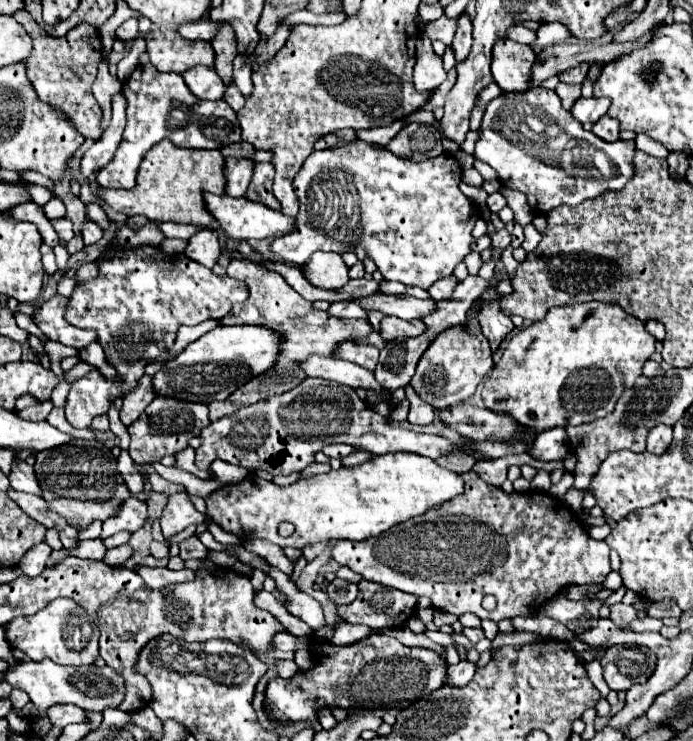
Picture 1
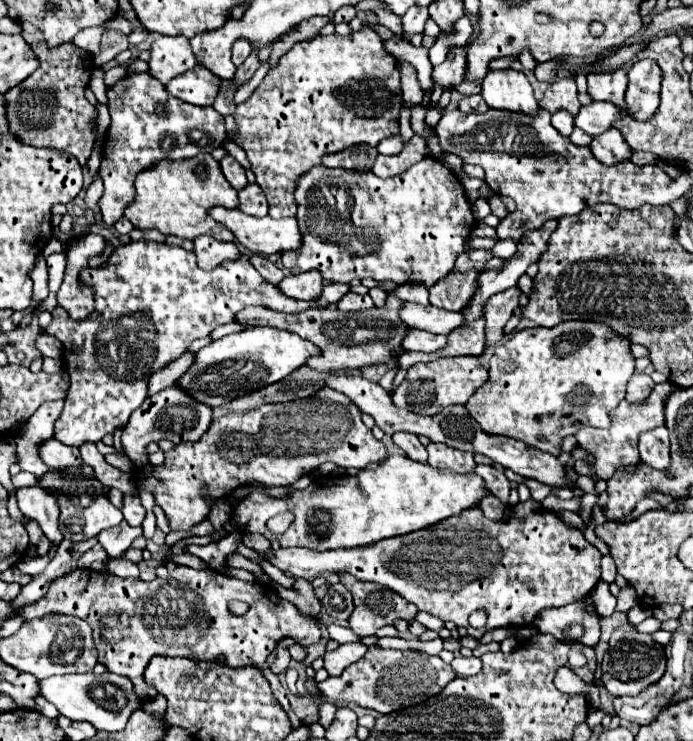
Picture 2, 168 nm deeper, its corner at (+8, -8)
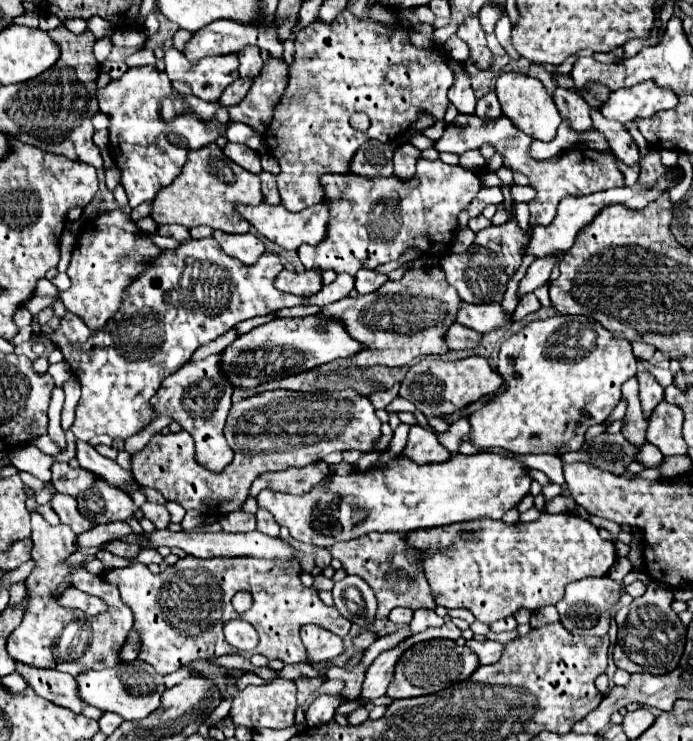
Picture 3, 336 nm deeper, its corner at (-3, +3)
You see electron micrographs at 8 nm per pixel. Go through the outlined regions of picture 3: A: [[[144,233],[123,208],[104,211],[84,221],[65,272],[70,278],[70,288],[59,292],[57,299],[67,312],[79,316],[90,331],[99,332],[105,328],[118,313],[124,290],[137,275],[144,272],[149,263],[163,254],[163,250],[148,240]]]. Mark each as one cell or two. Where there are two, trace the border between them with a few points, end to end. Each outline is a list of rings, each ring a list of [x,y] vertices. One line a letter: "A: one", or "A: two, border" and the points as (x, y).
A: one

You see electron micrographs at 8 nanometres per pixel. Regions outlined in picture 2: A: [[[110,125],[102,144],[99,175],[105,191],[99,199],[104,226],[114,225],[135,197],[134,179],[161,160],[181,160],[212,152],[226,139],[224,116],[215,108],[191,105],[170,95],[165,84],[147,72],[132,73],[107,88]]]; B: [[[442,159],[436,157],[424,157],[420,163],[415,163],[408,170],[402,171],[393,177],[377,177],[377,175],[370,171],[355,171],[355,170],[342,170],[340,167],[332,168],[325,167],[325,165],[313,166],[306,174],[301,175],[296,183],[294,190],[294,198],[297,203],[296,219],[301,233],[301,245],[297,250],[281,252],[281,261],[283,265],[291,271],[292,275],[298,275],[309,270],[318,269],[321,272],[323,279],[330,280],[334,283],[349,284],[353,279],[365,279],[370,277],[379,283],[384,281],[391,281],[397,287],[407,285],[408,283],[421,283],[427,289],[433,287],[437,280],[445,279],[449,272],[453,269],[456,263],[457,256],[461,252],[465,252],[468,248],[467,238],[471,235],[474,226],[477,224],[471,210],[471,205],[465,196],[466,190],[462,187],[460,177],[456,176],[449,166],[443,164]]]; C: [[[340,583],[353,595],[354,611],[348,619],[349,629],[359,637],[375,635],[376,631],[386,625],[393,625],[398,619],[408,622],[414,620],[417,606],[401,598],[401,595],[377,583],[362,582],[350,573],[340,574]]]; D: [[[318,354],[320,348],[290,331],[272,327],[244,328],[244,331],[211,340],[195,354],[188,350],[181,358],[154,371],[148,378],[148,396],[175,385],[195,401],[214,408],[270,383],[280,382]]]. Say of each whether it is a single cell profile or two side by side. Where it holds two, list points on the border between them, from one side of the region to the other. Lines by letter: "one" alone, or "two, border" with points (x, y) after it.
A: one
B: one
C: one
D: two, border (194, 354), (193, 360), (174, 381), (174, 384)

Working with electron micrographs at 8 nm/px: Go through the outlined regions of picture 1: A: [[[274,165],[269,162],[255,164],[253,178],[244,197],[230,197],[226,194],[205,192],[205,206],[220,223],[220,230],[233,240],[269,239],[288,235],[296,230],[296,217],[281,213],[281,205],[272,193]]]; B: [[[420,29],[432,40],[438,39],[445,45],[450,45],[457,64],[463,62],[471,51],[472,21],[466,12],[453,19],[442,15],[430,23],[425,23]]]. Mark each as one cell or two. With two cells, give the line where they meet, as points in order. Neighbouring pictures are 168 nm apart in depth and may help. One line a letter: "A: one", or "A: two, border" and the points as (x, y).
A: two, border (244, 196), (262, 203), (279, 210)
B: two, border (458, 17), (457, 27), (450, 44)

